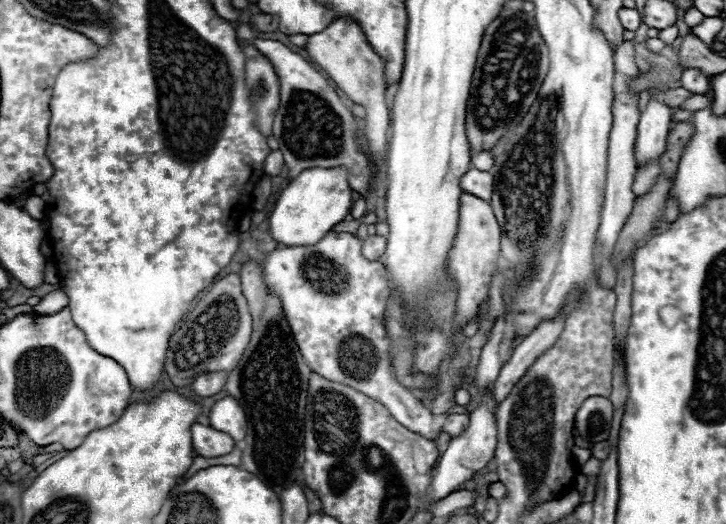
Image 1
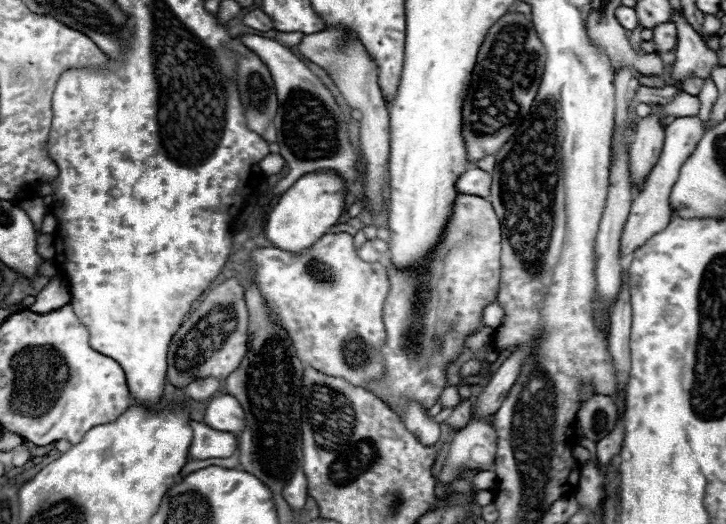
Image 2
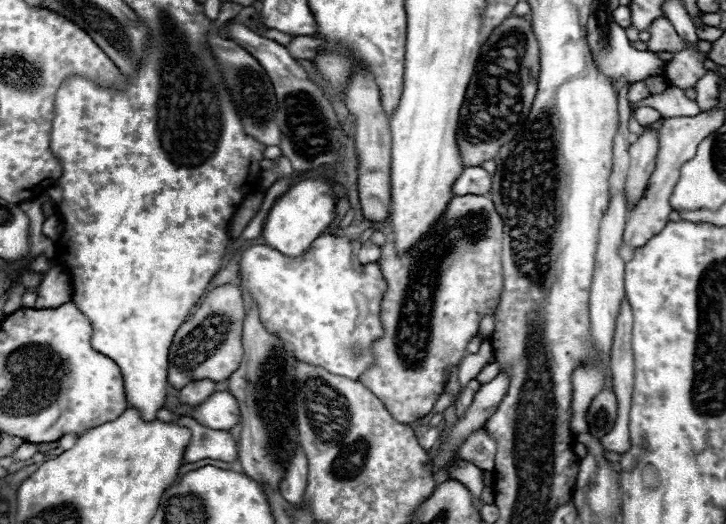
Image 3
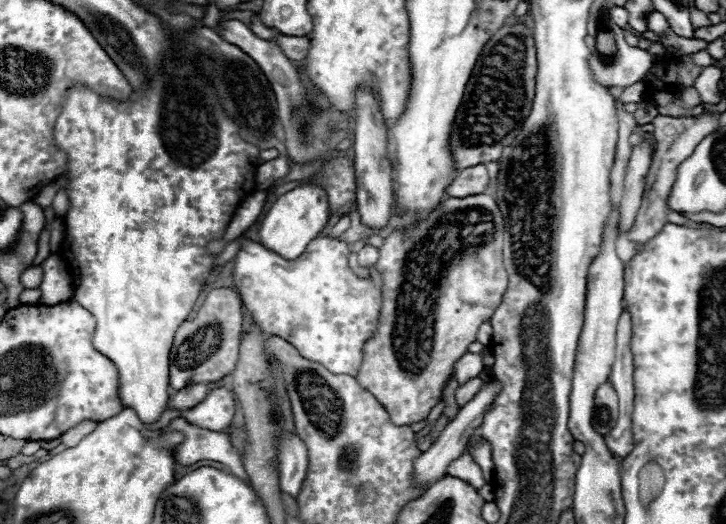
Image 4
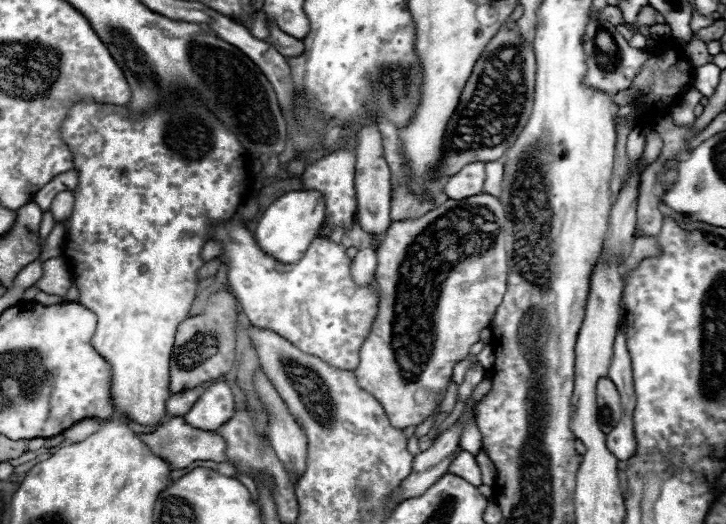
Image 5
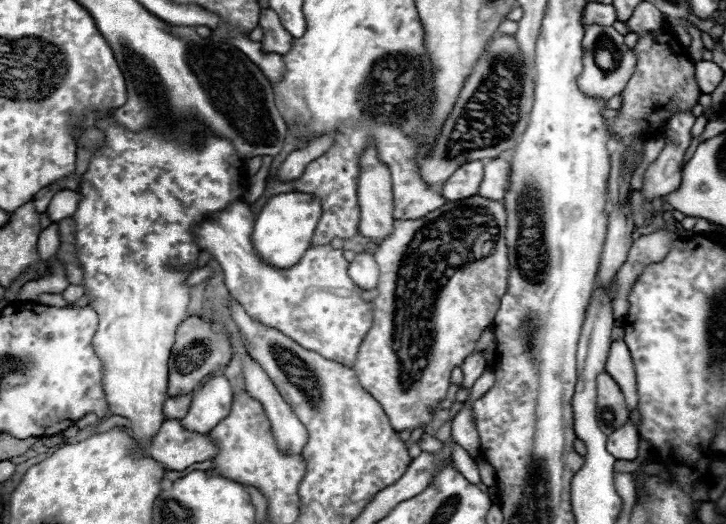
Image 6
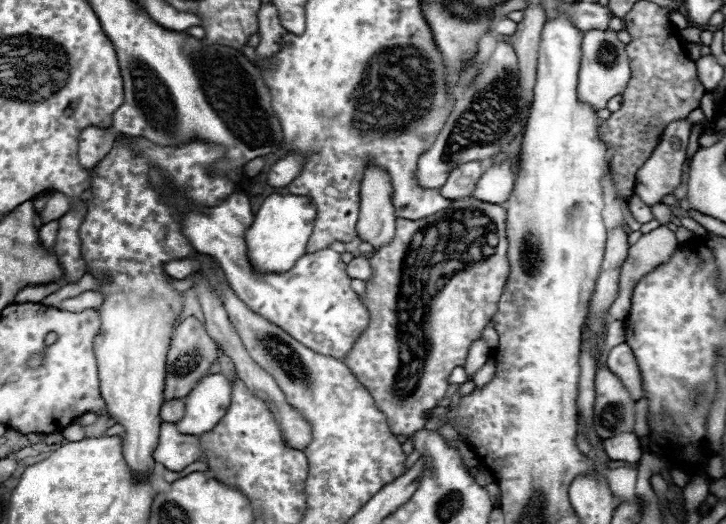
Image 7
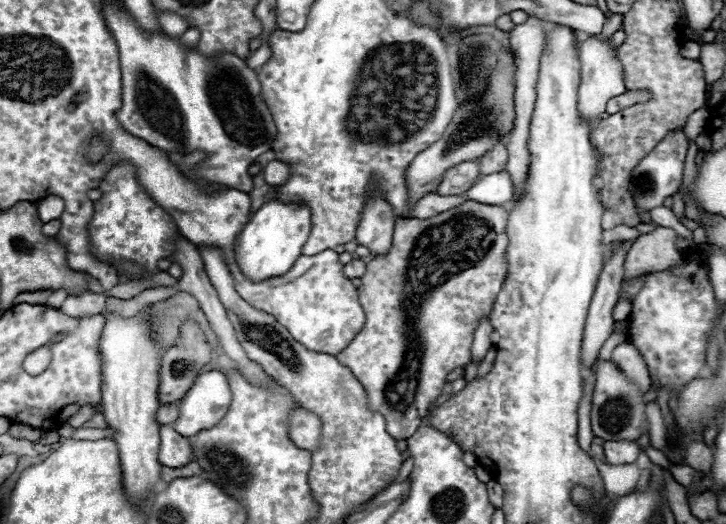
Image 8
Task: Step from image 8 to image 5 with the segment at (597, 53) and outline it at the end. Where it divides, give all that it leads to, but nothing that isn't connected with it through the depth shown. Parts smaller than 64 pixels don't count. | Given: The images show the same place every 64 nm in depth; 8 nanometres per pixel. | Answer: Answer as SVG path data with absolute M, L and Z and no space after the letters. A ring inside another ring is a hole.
M590 18L588 26L586 26L584 50L586 50L586 66L588 66L586 76L584 76L584 84L588 88L600 90L610 96L618 94L620 90L626 90L646 62L646 52L638 50L638 48L630 48L628 42L618 34L616 26L612 26L610 22L598 22L594 18ZM600 30L606 30L608 34L612 34L614 42L618 44L618 60L616 60L614 70L602 70L594 60L596 58L594 38Z

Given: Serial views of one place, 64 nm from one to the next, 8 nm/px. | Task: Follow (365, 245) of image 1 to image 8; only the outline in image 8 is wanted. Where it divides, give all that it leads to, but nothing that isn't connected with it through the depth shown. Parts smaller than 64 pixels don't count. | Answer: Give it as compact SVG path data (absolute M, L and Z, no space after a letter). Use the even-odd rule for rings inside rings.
M352 260L344 266L344 276L346 278L362 278L366 272L366 264L362 260Z

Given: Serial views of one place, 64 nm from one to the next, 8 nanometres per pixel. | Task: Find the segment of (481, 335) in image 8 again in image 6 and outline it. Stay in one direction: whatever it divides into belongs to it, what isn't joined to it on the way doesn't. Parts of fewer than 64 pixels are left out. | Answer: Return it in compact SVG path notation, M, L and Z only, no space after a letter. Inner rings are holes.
M474 350L462 364L462 370L464 370L464 382L462 386L466 388L472 388L472 384L476 382L476 378L484 372L486 368L486 360L484 360L484 352L480 350Z

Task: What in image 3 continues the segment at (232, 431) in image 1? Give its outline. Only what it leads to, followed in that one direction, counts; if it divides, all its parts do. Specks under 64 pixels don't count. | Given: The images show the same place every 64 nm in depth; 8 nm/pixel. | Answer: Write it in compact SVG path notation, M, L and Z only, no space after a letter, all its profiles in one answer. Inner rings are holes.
M214 392L190 416L206 428L230 430L240 420L240 408L230 392Z

